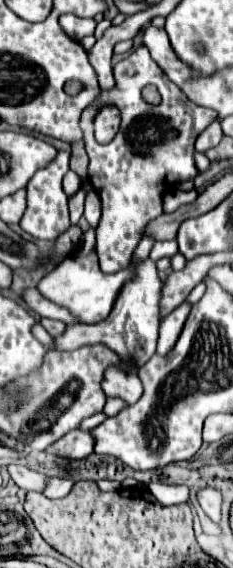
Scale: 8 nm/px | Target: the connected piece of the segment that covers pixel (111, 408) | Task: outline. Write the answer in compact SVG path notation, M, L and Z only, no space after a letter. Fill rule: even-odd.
M109 398L107 404L105 404L105 408L103 408L103 412L105 412L107 416L115 416L115 414L119 414L123 408L127 408L127 402L125 402L125 400L121 400L121 398Z

